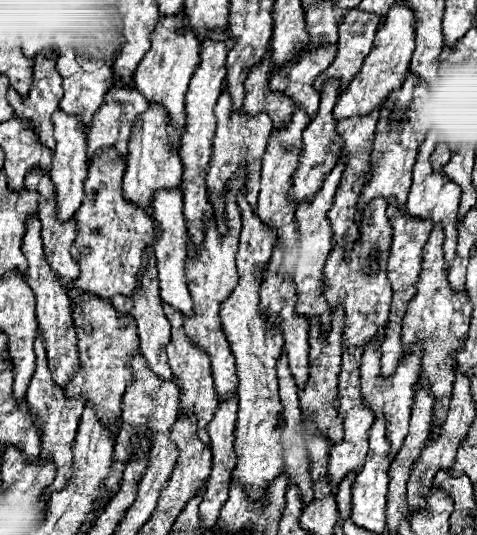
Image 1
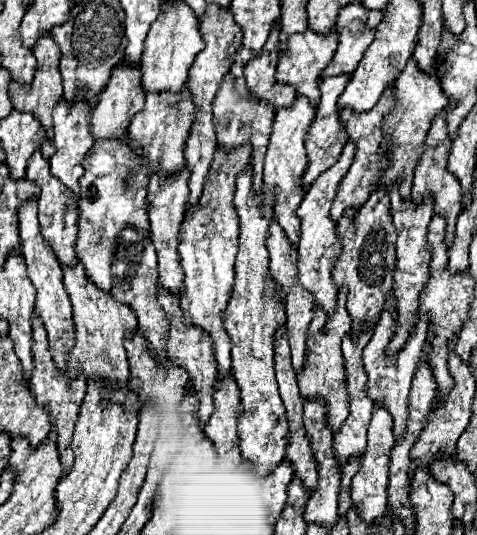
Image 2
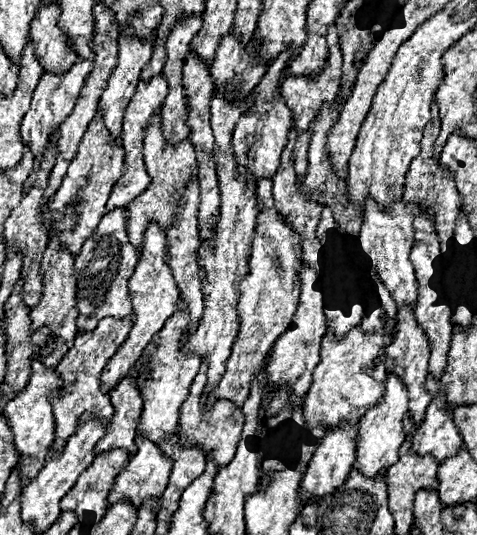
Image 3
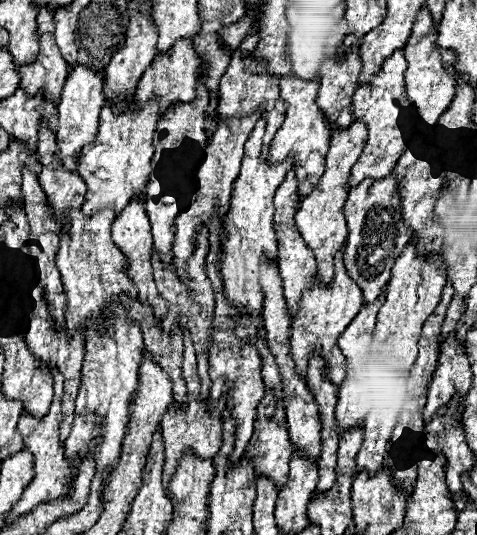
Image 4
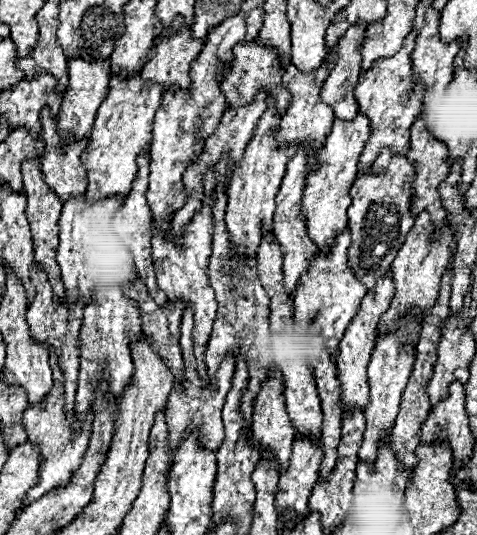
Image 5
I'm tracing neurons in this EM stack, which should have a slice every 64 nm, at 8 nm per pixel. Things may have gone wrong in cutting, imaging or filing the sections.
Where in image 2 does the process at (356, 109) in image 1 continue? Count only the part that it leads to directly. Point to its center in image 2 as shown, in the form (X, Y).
(387, 56)

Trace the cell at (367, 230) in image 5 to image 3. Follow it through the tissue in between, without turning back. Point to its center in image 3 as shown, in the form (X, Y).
(103, 267)

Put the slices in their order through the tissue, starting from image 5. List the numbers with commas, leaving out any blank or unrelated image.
5, 4, 3, 2, 1

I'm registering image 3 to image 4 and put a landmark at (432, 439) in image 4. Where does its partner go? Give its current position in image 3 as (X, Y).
(69, 72)

